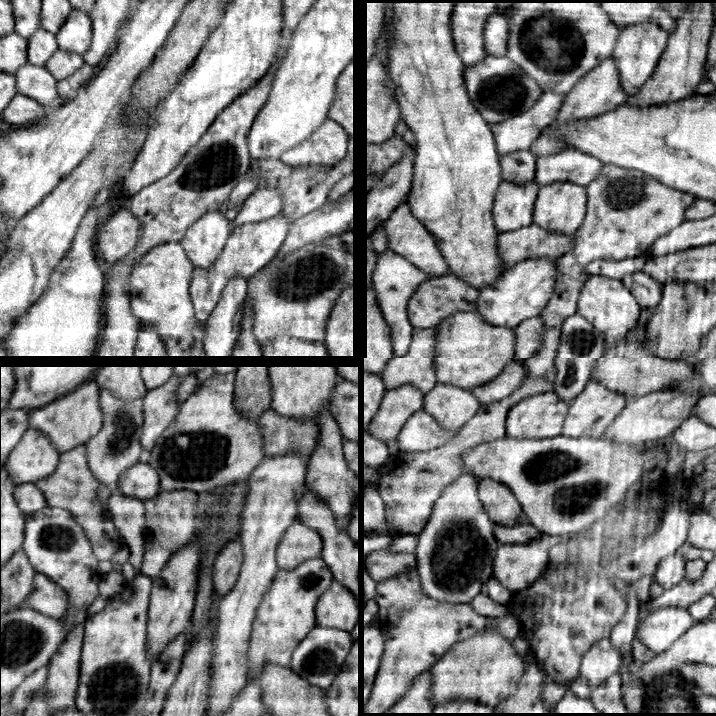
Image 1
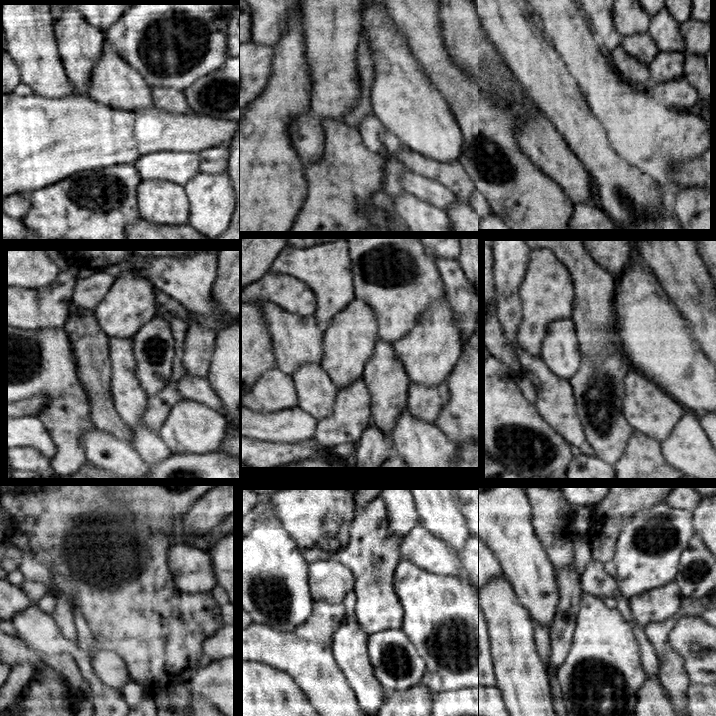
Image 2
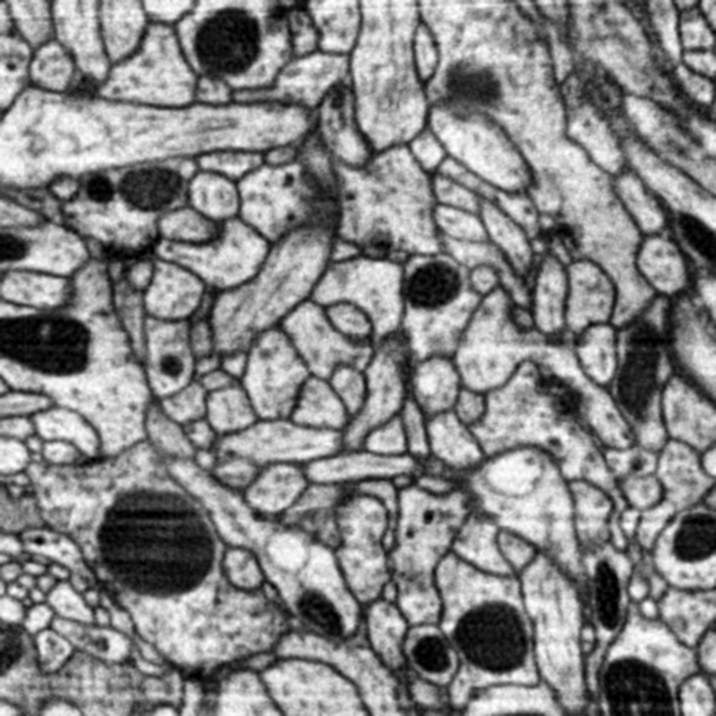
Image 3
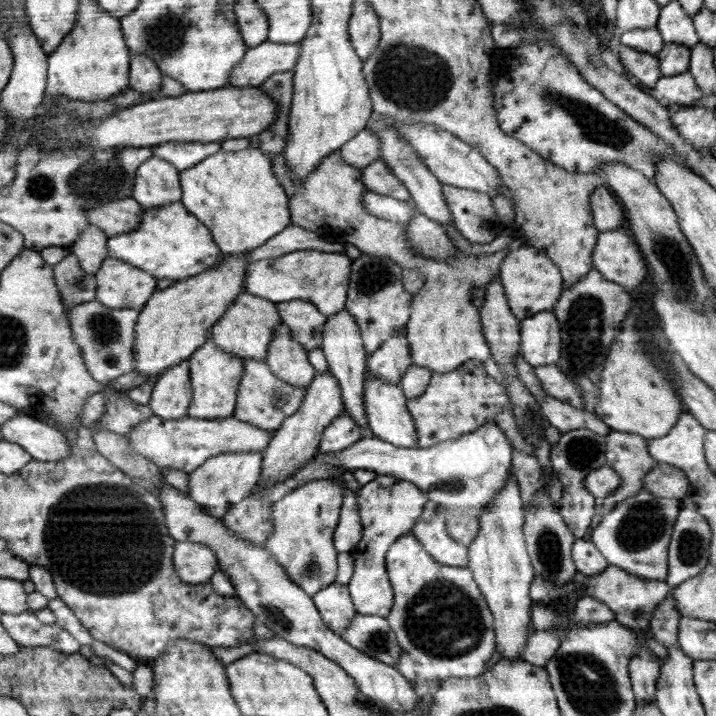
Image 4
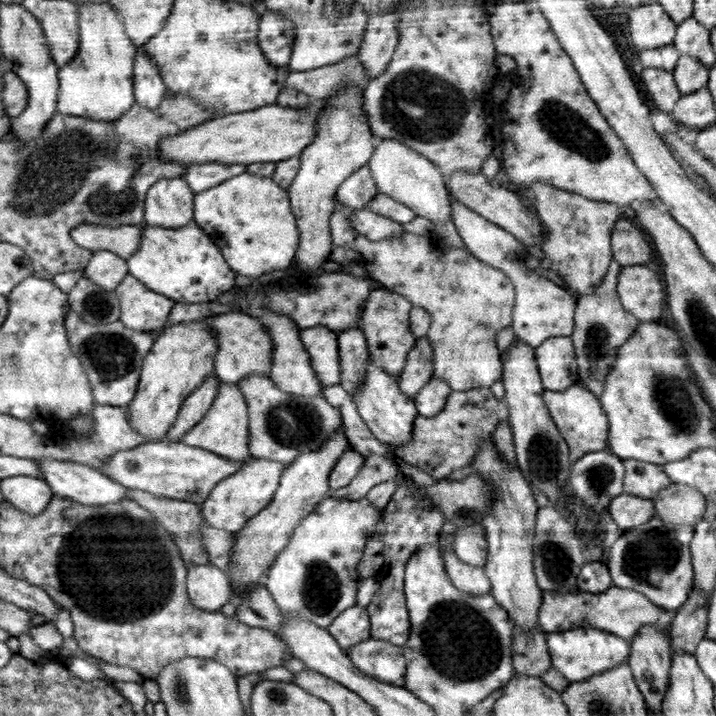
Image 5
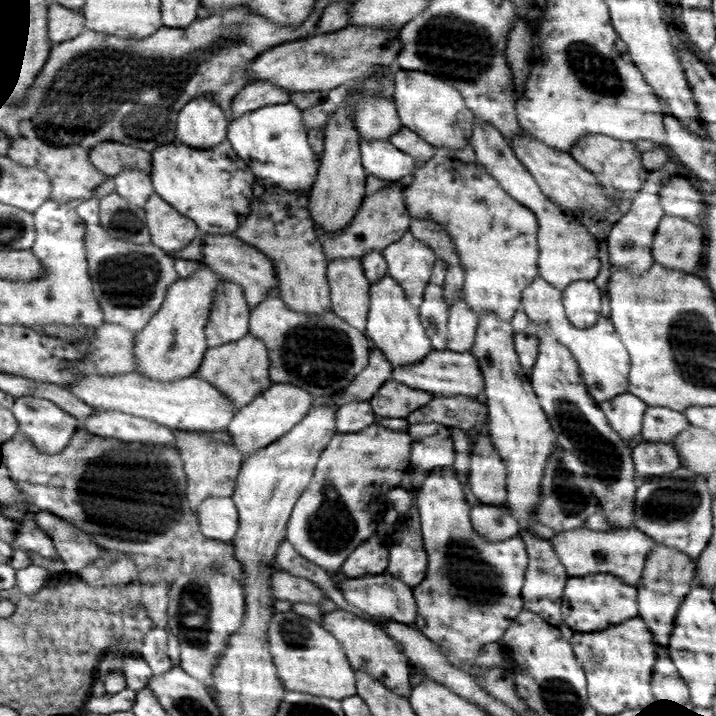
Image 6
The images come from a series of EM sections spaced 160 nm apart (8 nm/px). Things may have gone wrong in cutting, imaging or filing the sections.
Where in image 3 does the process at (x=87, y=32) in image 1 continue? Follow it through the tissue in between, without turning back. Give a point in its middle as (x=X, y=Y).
(x=697, y=32)

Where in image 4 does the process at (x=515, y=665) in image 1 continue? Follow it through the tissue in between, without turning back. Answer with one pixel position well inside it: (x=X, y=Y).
(x=266, y=688)

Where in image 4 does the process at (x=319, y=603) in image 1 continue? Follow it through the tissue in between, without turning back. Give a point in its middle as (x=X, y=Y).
(x=388, y=507)

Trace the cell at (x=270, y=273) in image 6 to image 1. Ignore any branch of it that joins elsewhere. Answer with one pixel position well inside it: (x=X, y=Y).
(x=412, y=366)

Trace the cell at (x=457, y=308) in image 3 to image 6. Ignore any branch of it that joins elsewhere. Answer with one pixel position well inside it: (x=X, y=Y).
(x=411, y=263)

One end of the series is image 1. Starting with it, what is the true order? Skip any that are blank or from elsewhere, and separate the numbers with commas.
1, 2, 3, 4, 5, 6

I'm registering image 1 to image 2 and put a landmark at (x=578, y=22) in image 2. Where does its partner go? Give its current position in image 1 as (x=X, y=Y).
(x=124, y=30)

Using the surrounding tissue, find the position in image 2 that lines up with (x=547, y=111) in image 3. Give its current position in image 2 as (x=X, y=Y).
(x=483, y=90)

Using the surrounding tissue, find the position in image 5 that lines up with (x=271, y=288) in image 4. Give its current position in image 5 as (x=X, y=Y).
(x=287, y=315)

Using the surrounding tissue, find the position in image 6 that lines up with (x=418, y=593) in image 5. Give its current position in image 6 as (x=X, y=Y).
(x=436, y=531)

